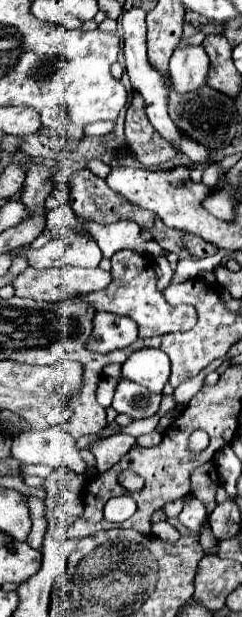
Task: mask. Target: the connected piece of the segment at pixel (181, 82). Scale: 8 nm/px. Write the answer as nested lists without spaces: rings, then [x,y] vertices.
[[[203,44],[179,46],[173,52],[171,62],[169,62],[173,88],[175,88],[175,92],[181,92],[181,94],[205,86],[207,70],[209,70],[209,56],[207,56]]]

